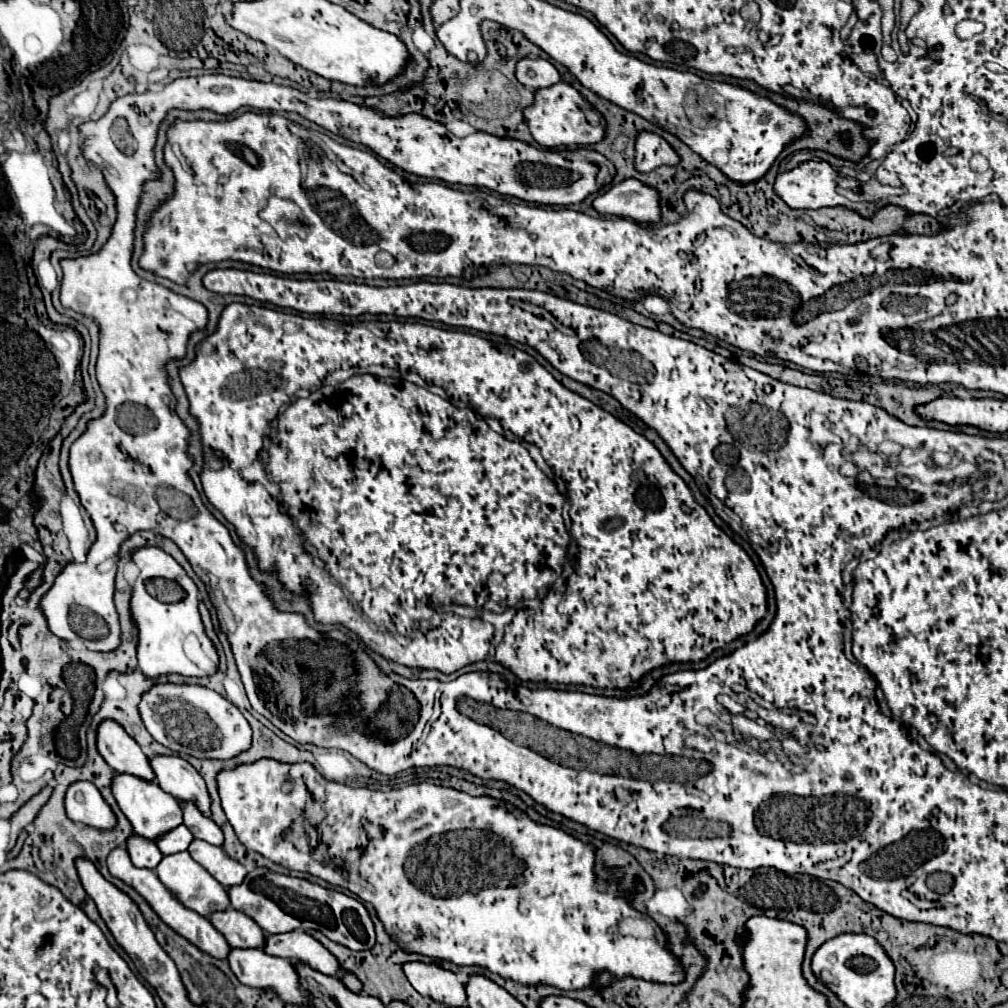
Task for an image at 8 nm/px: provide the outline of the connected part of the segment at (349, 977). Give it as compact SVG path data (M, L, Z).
M343 971L343 977L339 977L341 981L343 981L343 985L349 989L349 991L353 991L353 993L361 993L363 991L363 985L361 985L361 981L353 975L353 973L349 973L349 971Z

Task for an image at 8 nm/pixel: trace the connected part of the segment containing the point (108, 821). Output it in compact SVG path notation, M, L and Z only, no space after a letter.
M79 781L67 789L65 797L67 817L75 823L95 827L99 831L111 831L117 827L117 817L93 783Z

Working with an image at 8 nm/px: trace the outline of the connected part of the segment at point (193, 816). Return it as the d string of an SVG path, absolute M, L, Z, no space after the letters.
M181 801L181 807L183 807L183 815L185 815L183 823L195 835L195 839L203 839L211 845L223 847L223 831L215 825L213 819L207 819L193 803Z

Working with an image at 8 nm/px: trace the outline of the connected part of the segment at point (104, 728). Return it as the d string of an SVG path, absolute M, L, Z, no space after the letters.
M115 721L99 725L99 753L117 771L135 775L143 781L155 781L149 759L143 749Z

